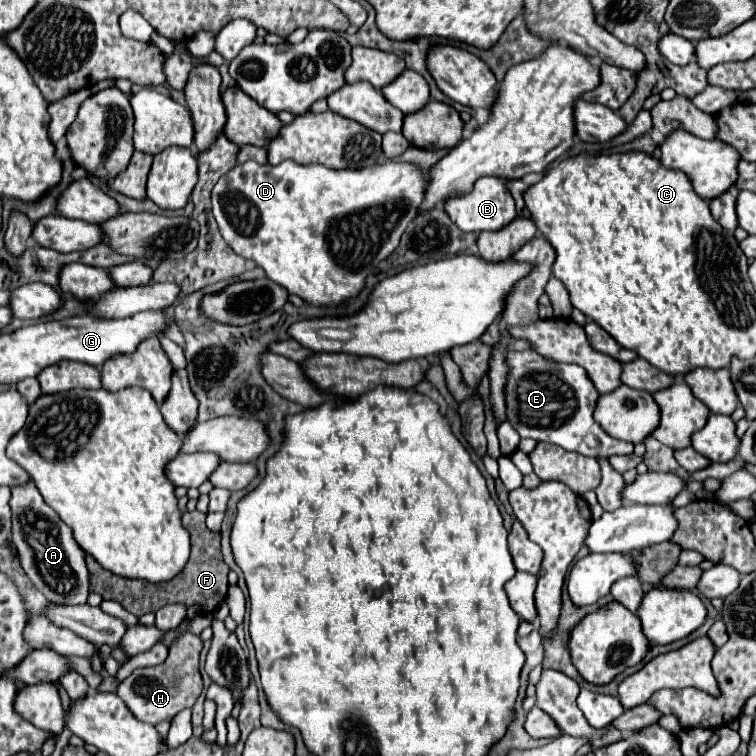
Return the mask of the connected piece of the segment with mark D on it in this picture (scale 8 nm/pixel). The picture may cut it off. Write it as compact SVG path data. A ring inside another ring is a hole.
M247 162L241 166L235 166L231 172L227 172L227 176L219 178L219 182L213 186L211 192L211 202L213 202L213 216L219 224L221 236L227 240L227 244L243 258L255 260L257 266L261 266L267 274L269 280L277 282L279 286L283 286L289 294L297 294L299 298L303 298L307 304L323 308L323 306L343 306L347 304L347 300L355 298L363 286L365 280L371 272L375 272L375 268L379 266L379 262L383 258L387 258L397 246L399 246L399 238L403 234L403 230L407 228L407 224L417 216L419 206L425 198L425 190L427 190L427 172L423 172L419 166L409 164L409 162L385 162L385 164L373 164L361 170L331 170L327 166L319 166L319 164L309 164L309 166L301 166L297 162L281 162L277 166L271 164L255 164L255 162Z

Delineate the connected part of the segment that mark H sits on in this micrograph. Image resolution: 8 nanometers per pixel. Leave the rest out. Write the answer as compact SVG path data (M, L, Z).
M181 632L175 638L175 646L169 648L169 658L153 668L137 668L125 678L117 694L133 712L133 716L147 724L159 724L163 720L171 720L179 710L191 708L203 690L203 680L199 674L199 654L203 650L203 642L193 632Z

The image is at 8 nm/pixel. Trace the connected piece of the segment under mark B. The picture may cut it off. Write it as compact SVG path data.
M483 176L475 182L471 192L465 194L457 194L445 200L445 212L449 214L451 222L457 224L457 228L461 228L463 232L483 232L483 230L501 230L503 226L507 226L515 216L515 202L513 196L509 194L507 186L503 180L495 178L495 176Z

